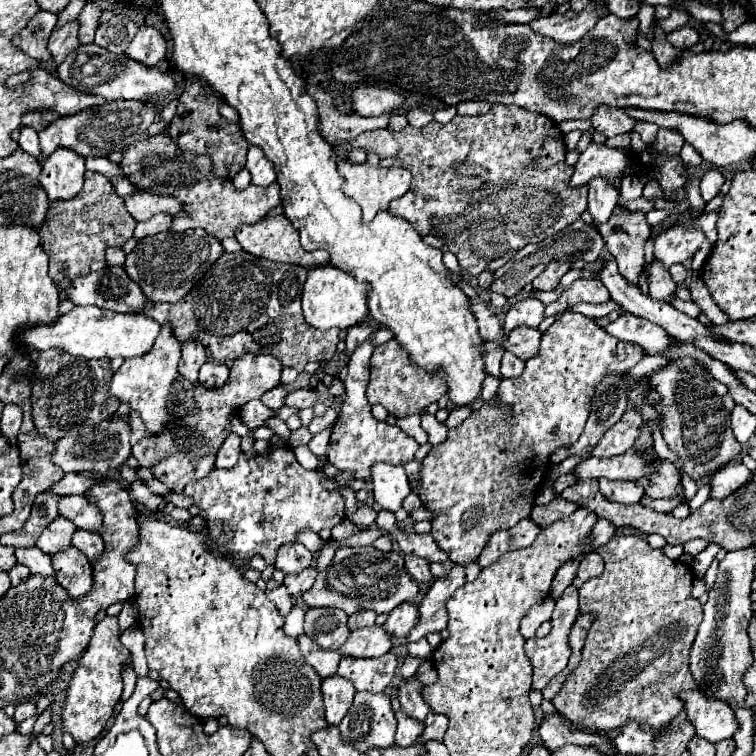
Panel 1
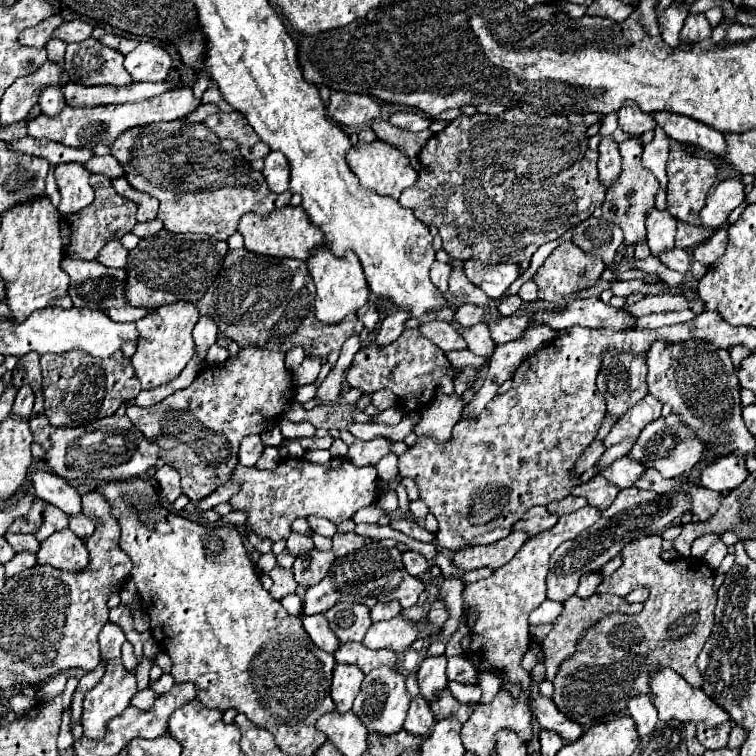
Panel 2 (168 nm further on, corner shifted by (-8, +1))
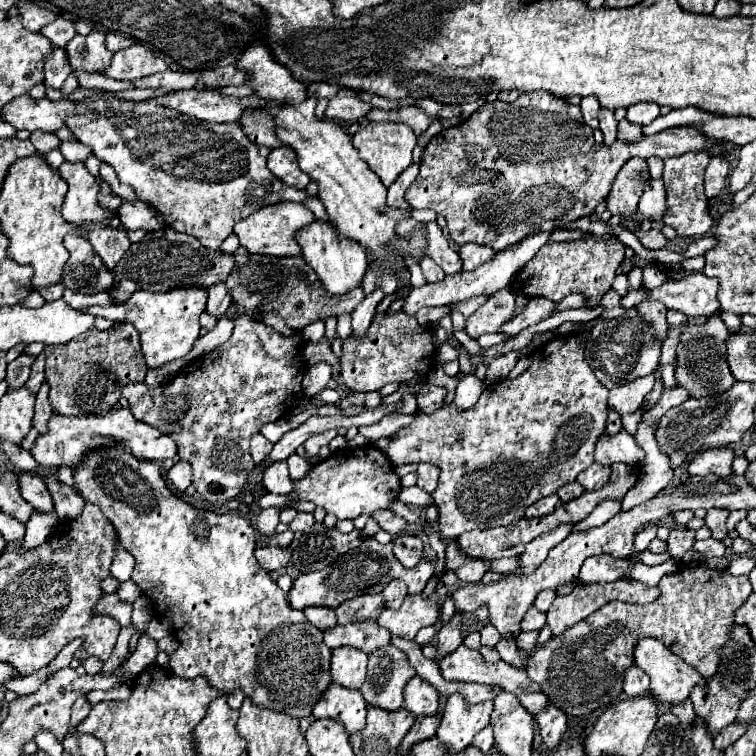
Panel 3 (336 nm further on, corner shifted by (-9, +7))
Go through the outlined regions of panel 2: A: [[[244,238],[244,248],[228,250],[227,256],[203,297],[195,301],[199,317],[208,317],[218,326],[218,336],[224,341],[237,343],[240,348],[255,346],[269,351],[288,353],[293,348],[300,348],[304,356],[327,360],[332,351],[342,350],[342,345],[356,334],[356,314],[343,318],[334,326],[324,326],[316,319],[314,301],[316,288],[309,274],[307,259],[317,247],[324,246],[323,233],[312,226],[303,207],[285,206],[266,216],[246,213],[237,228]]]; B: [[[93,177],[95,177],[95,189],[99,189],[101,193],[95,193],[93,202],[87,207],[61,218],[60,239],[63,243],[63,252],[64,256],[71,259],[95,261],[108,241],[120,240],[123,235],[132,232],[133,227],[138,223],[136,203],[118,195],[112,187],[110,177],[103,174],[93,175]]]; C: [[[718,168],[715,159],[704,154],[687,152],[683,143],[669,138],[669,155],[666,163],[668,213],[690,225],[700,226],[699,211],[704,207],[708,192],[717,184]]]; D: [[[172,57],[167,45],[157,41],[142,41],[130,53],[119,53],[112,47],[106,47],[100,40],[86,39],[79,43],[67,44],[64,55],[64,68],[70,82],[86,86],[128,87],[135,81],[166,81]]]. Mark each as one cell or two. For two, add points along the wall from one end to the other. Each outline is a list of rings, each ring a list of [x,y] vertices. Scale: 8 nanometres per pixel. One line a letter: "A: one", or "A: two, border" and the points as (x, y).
A: two, border (243, 248), (253, 250), (259, 254), (298, 258), (306, 262)
B: one
C: one
D: two, border (124, 56), (124, 69), (134, 81)

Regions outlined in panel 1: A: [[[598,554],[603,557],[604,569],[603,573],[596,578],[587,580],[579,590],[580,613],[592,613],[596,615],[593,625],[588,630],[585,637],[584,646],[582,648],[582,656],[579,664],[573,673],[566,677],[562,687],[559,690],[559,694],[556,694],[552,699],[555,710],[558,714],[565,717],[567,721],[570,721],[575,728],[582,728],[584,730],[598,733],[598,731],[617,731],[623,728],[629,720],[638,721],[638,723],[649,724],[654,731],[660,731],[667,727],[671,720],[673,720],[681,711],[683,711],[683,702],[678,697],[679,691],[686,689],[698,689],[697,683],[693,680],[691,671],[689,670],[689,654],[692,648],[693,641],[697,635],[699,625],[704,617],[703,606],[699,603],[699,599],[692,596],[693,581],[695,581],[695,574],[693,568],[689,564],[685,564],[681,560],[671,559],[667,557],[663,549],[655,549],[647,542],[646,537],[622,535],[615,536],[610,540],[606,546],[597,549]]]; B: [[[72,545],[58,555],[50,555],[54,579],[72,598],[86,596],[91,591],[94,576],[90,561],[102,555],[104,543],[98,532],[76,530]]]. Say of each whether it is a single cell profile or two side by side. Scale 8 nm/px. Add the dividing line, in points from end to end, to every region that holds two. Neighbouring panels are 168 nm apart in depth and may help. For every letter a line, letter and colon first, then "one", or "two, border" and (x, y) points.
A: one
B: two, border (71, 545), (74, 545), (90, 560)

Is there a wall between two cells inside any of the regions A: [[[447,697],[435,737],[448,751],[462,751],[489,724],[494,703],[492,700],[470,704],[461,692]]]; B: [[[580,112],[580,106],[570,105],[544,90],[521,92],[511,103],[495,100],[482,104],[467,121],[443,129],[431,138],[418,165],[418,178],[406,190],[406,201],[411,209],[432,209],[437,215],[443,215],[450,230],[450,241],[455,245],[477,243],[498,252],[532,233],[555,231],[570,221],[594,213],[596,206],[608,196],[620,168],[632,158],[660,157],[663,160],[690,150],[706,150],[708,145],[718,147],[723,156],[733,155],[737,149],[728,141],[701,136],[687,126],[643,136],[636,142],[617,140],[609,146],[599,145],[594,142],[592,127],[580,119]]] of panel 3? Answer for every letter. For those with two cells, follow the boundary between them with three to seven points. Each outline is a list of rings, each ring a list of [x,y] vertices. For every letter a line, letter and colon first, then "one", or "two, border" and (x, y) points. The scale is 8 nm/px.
A: one
B: one

